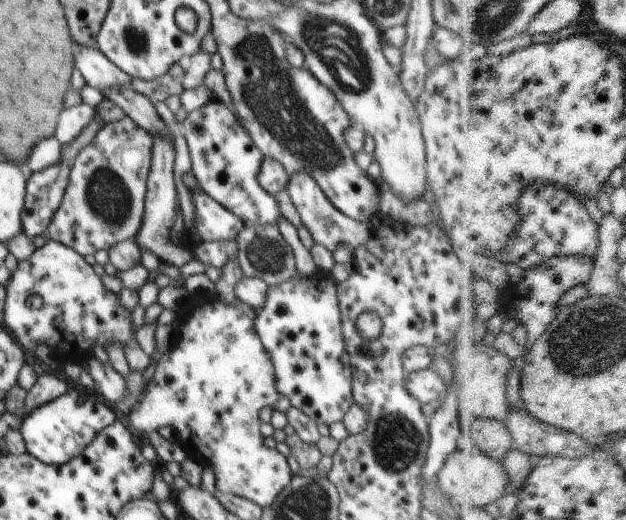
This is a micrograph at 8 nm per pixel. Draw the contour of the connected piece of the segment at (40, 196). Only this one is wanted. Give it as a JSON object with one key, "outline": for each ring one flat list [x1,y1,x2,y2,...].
{"outline":[[101,120,91,121,91,123,79,133,79,137,75,137,71,143,67,143,67,145,61,147,61,159,59,159,59,163,55,163,55,165,51,165,51,167,45,167,43,171,32,173,29,180,26,181,26,196,24,199,24,208,21,213,21,227,23,227,23,233,25,233,29,239,41,235,41,233,49,227,53,214,59,209,61,200,63,199,73,160,85,145,89,145,89,143,95,139,95,135,97,135,97,132,103,125,104,123]]}

